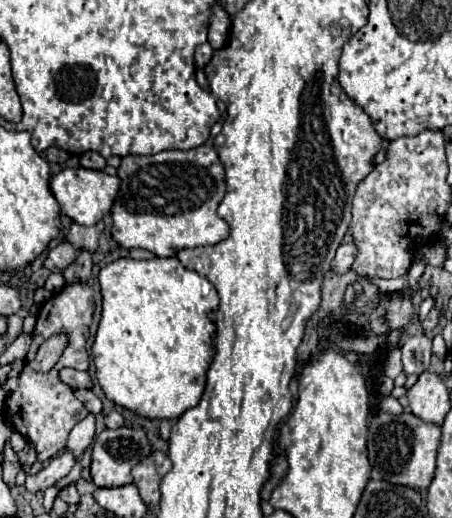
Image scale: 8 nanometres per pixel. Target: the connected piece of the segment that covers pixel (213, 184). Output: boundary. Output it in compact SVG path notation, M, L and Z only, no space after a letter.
M210 144L188 152L164 150L152 156L126 156L118 178L120 190L110 214L112 240L122 248L144 248L158 258L170 258L182 248L218 244L228 238L228 224L216 214L226 194L224 168Z

